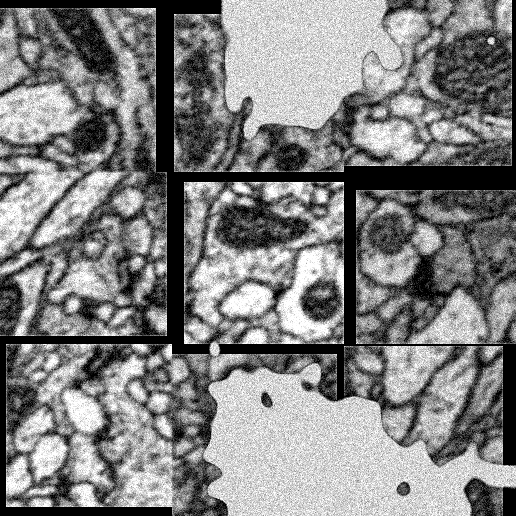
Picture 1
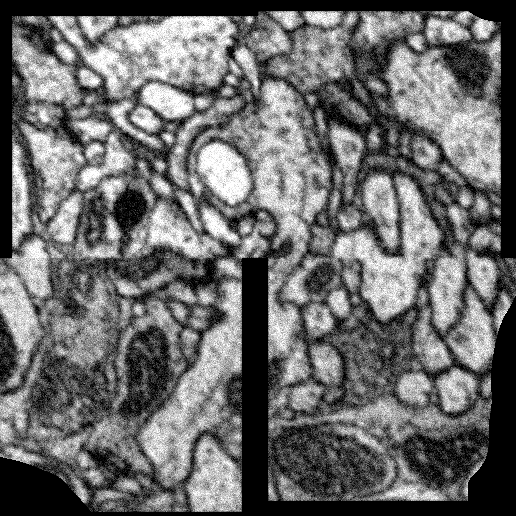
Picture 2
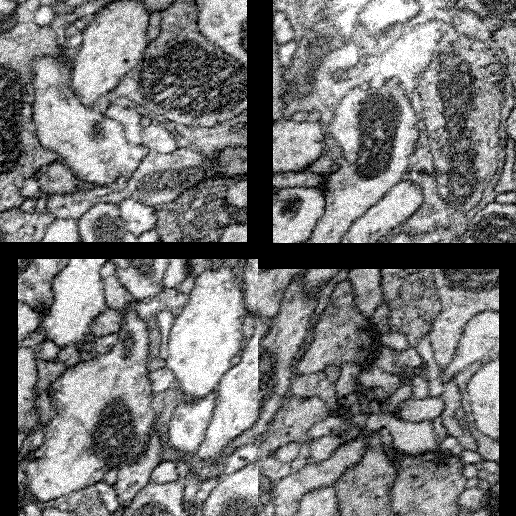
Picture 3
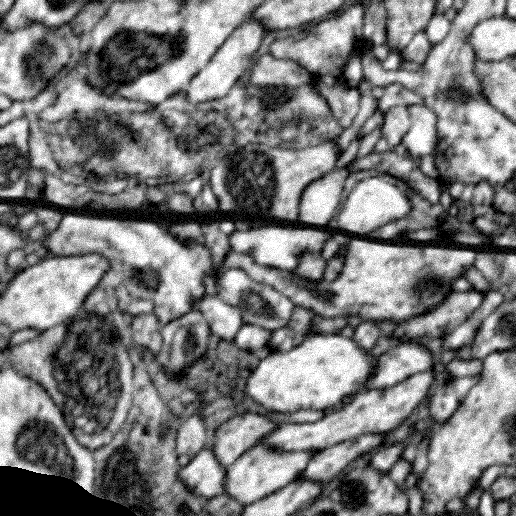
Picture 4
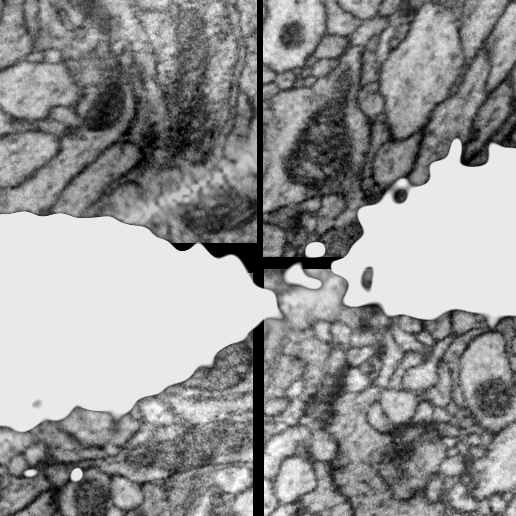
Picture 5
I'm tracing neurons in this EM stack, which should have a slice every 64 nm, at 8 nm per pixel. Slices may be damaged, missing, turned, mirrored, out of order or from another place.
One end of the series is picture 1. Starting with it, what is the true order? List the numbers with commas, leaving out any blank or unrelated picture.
1, 5, 3, 4, 2

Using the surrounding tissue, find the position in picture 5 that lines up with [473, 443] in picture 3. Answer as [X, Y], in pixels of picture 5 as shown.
[460, 413]

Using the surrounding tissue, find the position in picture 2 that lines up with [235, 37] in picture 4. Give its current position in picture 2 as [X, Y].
[25, 252]

